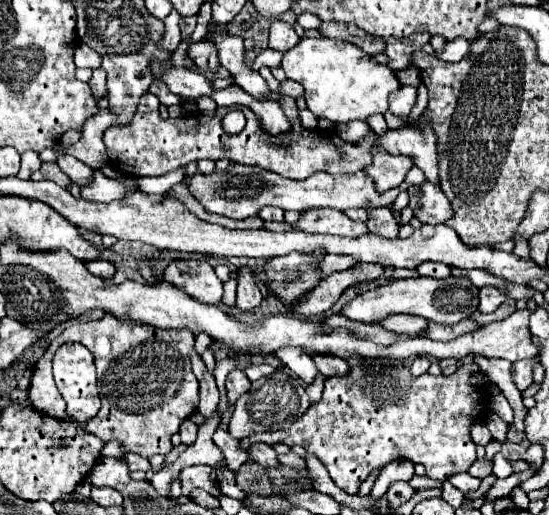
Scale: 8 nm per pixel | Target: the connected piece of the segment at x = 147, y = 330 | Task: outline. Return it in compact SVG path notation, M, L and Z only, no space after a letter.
M104 315L98 321L74 321L70 323L34 365L32 385L28 389L28 401L34 409L58 419L70 419L66 415L66 402L52 379L52 357L58 347L68 341L84 345L92 355L98 371L98 391L102 407L84 429L98 435L104 441L116 439L126 451L138 453L146 459L172 449L170 437L178 433L184 419L196 411L198 403L198 379L192 373L190 351L194 347L194 335L188 331L160 331L152 327L124 327L116 323L112 315Z

